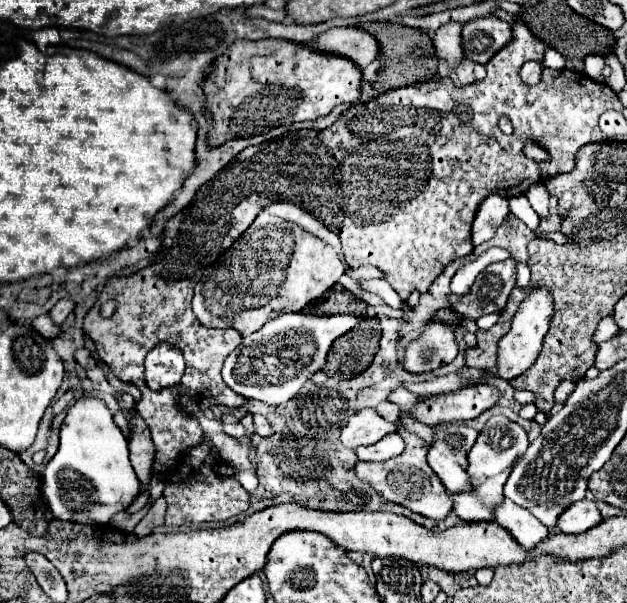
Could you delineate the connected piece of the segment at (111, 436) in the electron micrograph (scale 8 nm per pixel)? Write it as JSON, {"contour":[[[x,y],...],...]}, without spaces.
{"contour":[[[80,398],[60,426],[60,448],[46,464],[42,492],[56,520],[106,526],[140,494],[140,480],[130,464],[128,440],[116,426],[106,404],[98,398]]]}

